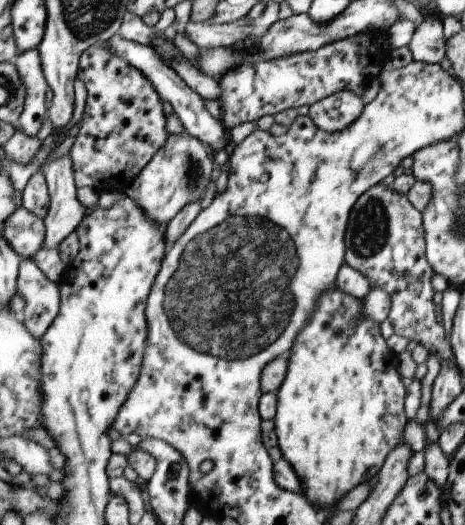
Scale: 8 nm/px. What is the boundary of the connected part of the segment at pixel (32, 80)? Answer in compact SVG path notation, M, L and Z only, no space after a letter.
M39 48L21 53L16 66L21 74L21 80L27 88L25 110L17 128L23 130L27 136L35 137L41 132L45 120L49 118L47 90L50 86L43 72Z

